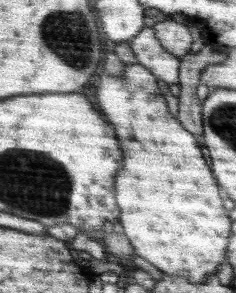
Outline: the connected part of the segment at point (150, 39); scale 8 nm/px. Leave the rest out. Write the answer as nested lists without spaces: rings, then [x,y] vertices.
[[[144,26],[136,36],[128,41],[138,64],[146,66],[166,85],[179,85],[180,57],[168,53],[158,41],[154,30]]]

